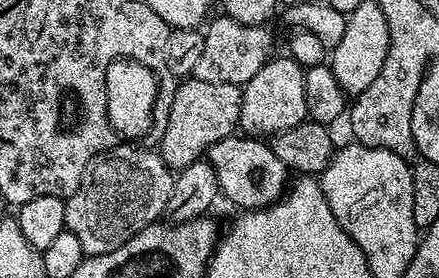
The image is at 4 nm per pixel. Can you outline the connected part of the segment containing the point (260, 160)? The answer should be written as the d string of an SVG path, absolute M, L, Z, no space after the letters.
M233 135L211 145L206 160L217 172L218 187L223 200L241 205L241 210L266 209L269 205L275 205L289 188L290 170L274 155L267 140L251 135Z

